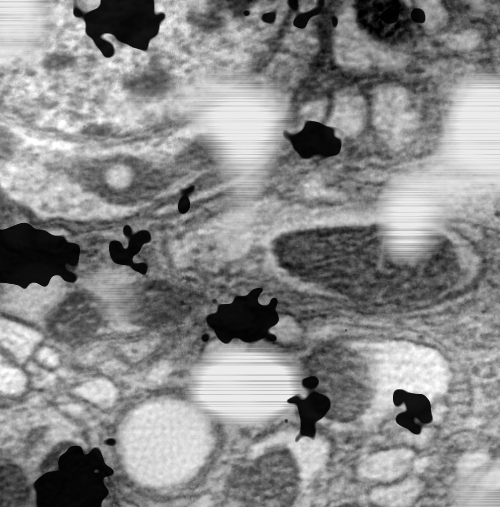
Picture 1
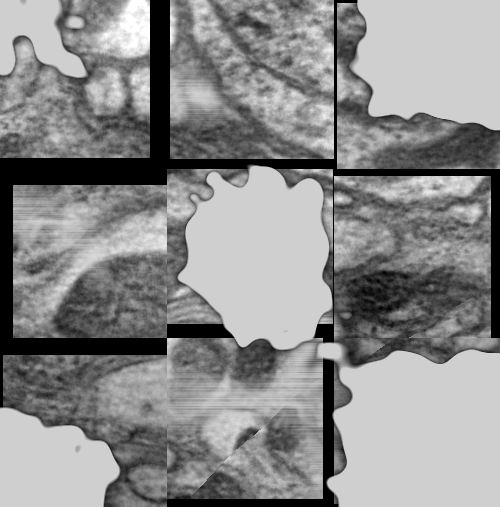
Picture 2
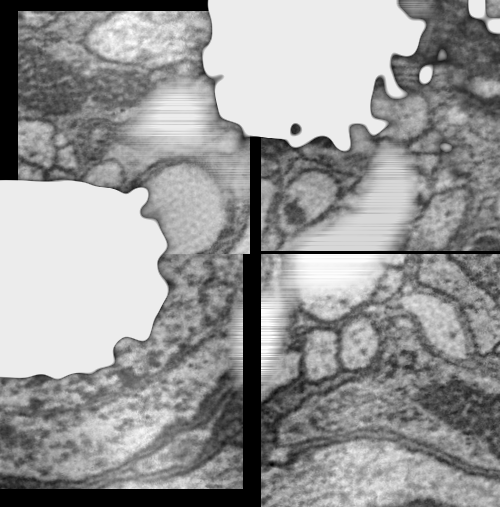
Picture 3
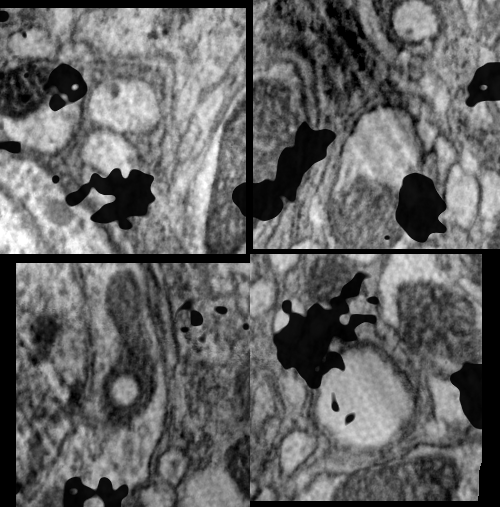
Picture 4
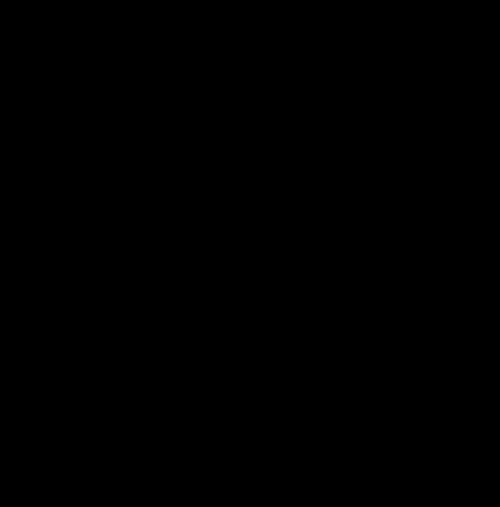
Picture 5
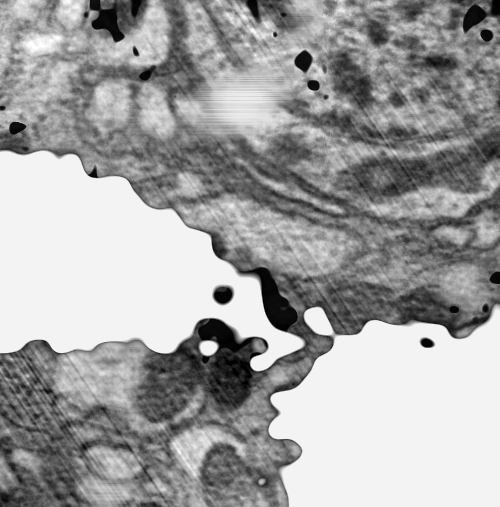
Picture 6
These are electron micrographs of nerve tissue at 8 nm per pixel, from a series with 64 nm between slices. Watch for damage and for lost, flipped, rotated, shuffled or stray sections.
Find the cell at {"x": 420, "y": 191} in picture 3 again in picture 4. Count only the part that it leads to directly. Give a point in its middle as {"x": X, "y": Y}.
{"x": 463, "y": 192}

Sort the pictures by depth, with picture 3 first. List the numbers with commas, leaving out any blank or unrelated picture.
3, 2, 6, 1, 4

